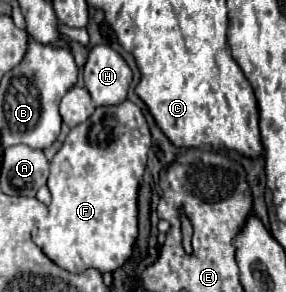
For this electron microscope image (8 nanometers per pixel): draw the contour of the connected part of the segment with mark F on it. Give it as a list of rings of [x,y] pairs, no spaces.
[[[130,100],[114,106],[98,106],[94,114],[70,130],[60,150],[50,162],[48,188],[52,202],[48,206],[48,216],[32,228],[34,244],[60,268],[78,274],[86,268],[96,268],[100,272],[114,272],[122,266],[130,254],[138,236],[138,186],[146,168],[146,154],[150,148],[150,130],[140,108]]]

